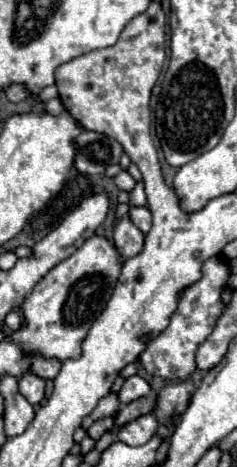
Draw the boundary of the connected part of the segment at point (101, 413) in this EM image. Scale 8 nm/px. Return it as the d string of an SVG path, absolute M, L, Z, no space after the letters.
M108 393L104 399L100 399L98 401L98 405L96 405L96 409L84 419L84 429L88 429L94 421L98 421L98 419L104 419L104 417L112 417L112 413L116 413L118 411L118 393Z

